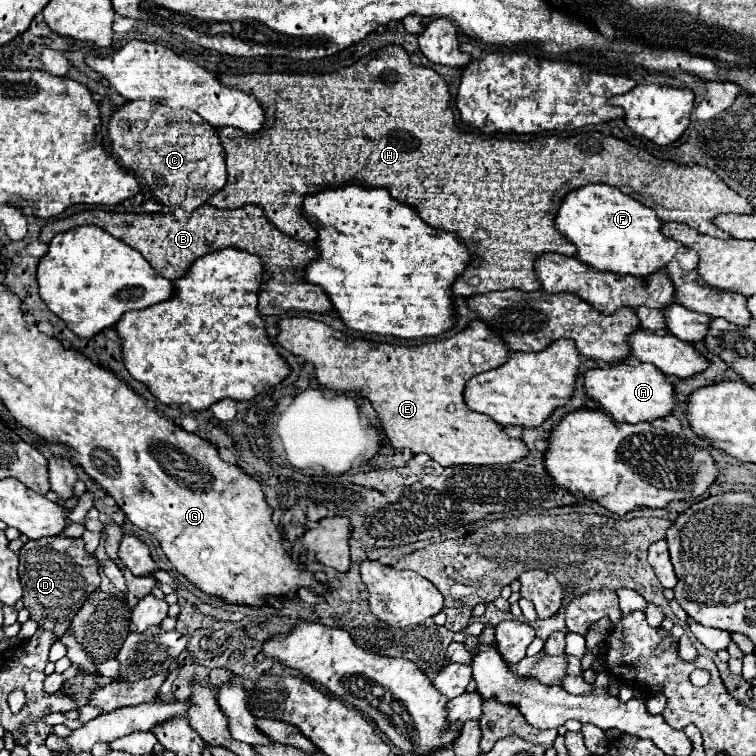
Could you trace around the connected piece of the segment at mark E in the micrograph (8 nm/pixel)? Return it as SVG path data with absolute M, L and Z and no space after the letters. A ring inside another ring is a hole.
M292 316L292 318L282 318L278 322L276 342L288 352L292 352L294 356L302 356L306 362L310 362L316 368L316 378L324 388L338 390L338 392L358 392L364 398L368 398L380 416L380 424L386 438L398 450L410 448L414 454L424 452L442 466L508 464L528 454L526 444L522 440L506 436L492 418L472 412L464 404L462 390L466 382L474 374L504 364L510 354L506 344L494 332L490 332L490 328L480 320L472 320L464 330L444 340L436 340L422 346L398 346L386 342L370 342L362 338L349 337L347 340L347 336L345 338L340 336L340 332L326 326L324 322L316 322L304 316Z

